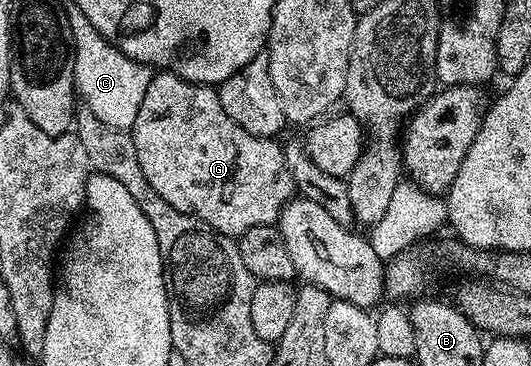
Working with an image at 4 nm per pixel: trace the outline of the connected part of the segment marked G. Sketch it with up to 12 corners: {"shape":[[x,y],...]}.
{"shape":[[155,73],[132,137],[172,208],[235,240],[295,197],[275,139]]}

